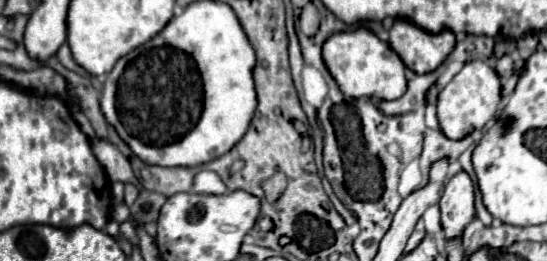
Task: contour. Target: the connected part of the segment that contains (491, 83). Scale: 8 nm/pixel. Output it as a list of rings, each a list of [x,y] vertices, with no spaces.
[[[480,60],[466,62],[464,68],[452,78],[452,82],[440,94],[438,120],[440,120],[442,132],[450,140],[466,138],[470,132],[480,130],[486,126],[486,122],[494,120],[500,100],[502,100],[502,84],[496,70]]]

